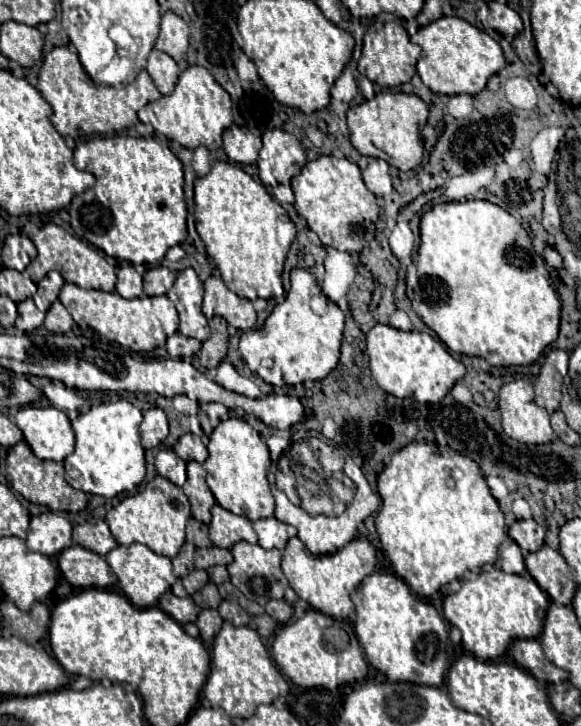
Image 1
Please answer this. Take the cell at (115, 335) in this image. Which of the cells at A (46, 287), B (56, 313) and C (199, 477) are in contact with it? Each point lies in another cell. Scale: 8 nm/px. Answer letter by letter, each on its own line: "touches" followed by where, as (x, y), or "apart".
A: touches (59, 291)
B: touches (67, 310)
C: apart

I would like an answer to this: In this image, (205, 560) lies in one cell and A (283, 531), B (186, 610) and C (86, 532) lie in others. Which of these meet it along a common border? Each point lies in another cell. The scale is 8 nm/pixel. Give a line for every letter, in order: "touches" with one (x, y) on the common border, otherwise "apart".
A: apart
B: apart
C: apart

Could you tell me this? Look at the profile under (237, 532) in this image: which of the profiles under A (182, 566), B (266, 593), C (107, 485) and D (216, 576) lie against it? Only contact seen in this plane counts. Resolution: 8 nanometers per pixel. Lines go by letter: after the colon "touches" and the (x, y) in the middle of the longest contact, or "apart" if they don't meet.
A: apart
B: touches (243, 540)
C: apart
D: apart

